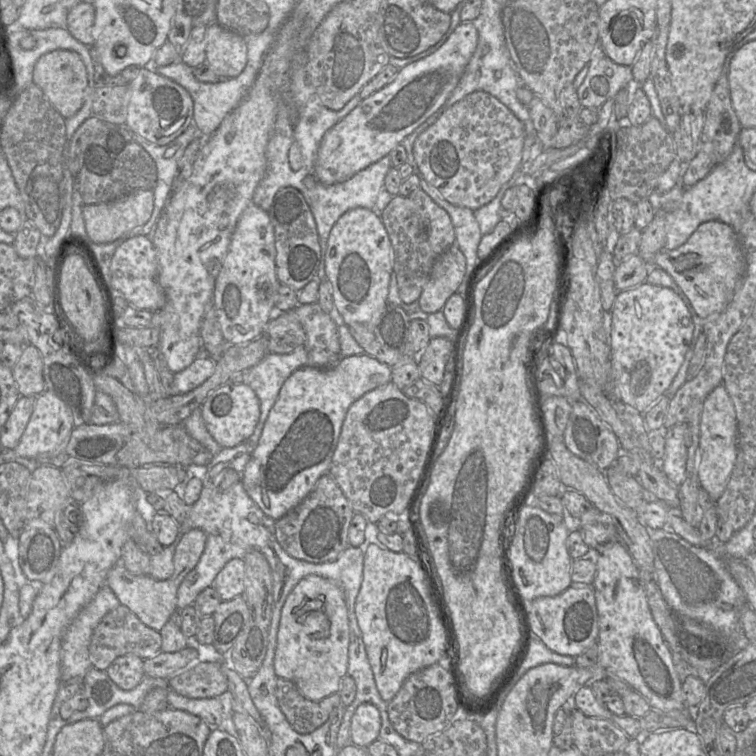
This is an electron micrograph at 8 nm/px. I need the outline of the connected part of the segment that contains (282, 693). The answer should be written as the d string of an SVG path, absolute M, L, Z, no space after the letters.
M277 678L276 698L291 727L300 734L308 734L323 725L331 712L342 704L339 693L319 701L305 698L290 680Z

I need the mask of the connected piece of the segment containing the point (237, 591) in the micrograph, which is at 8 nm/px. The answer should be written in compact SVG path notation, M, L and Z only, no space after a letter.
M243 559L230 560L217 574L212 587L218 592L222 601L229 601L244 593L245 562Z

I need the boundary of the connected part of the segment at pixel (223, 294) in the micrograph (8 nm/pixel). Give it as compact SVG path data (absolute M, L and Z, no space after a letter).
M251 203L240 215L216 278L213 305L226 342L237 345L264 334L280 286L275 266L275 235L268 211Z

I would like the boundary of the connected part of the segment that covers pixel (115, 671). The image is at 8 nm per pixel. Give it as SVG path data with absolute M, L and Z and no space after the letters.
M127 654L116 658L105 670L109 678L122 690L132 690L144 677L144 659Z

